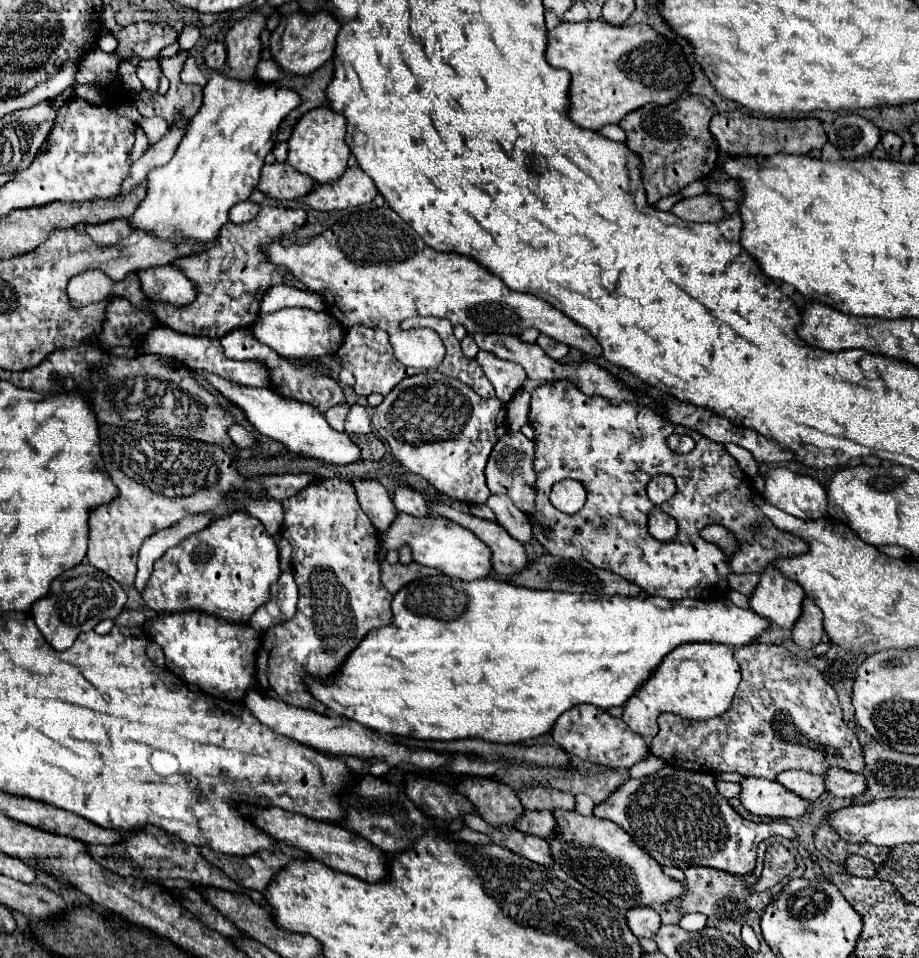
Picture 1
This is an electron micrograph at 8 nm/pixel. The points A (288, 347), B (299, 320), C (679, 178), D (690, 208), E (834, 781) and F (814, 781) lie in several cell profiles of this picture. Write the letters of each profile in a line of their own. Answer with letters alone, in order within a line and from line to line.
A B
C
D
E
F

